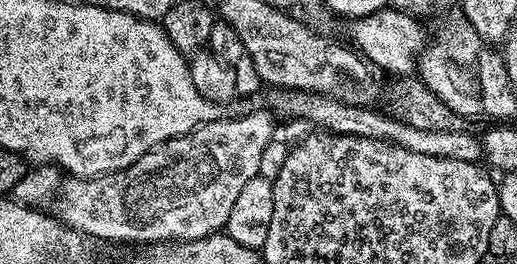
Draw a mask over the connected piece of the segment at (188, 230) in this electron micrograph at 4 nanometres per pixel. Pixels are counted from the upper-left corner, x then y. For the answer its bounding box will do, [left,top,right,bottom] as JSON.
[53,109,276,243]

